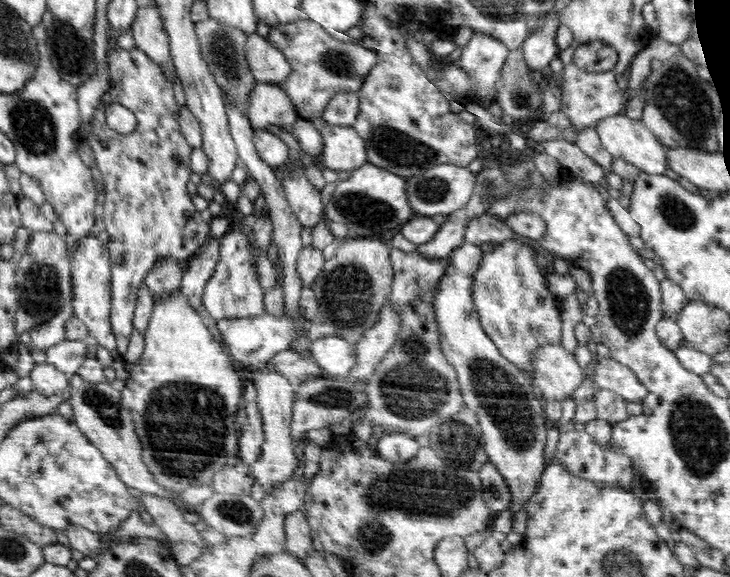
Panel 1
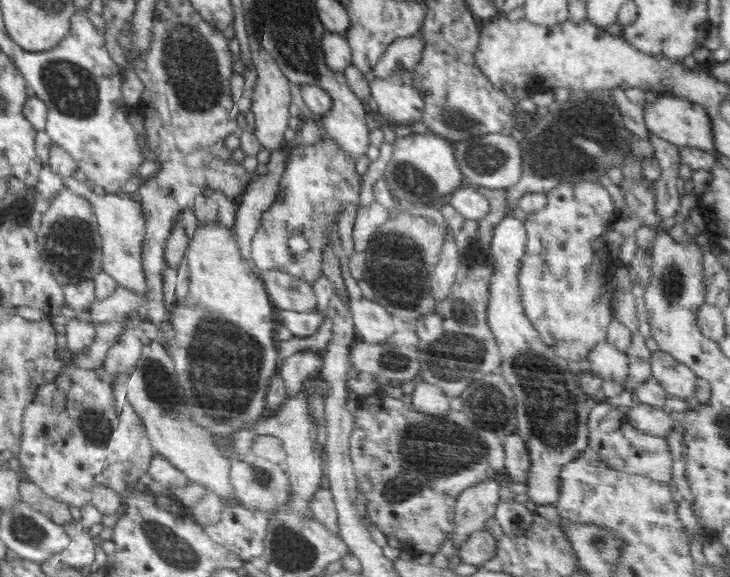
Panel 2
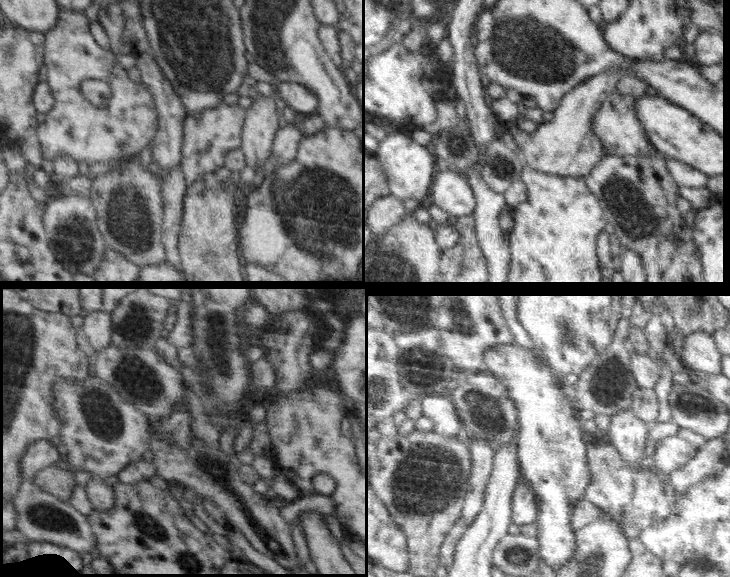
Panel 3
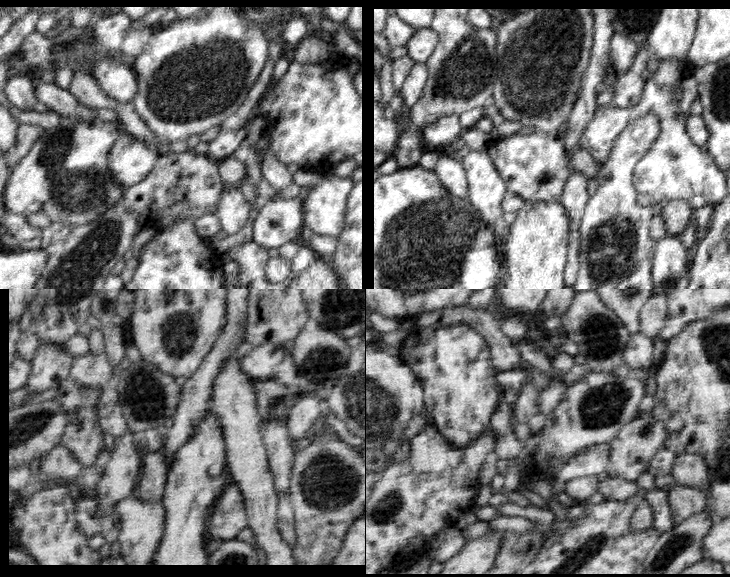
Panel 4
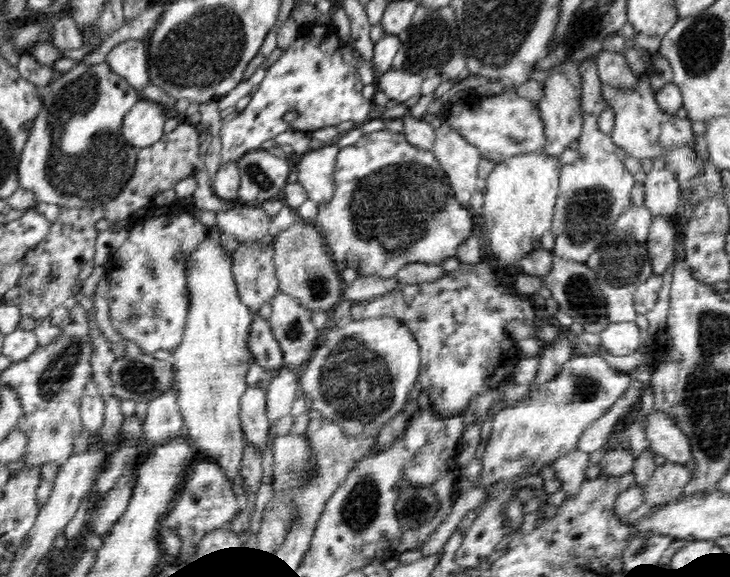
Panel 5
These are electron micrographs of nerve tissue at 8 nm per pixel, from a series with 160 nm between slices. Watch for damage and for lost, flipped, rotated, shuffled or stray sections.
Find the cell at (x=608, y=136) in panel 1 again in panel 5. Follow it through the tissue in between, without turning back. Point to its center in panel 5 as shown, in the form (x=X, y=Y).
(x=143, y=126)

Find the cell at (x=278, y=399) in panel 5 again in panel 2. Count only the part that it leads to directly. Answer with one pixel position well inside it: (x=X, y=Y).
(x=428, y=399)

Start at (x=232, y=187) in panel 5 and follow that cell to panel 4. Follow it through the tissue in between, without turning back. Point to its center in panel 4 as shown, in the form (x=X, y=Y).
(x=232, y=210)

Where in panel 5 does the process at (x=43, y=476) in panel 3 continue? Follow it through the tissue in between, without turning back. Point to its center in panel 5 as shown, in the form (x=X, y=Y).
(x=666, y=483)

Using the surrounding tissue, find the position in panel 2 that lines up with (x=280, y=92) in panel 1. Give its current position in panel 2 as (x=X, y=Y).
(x=337, y=47)

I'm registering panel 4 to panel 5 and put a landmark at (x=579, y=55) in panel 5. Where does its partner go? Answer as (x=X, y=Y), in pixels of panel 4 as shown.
(x=608, y=90)

